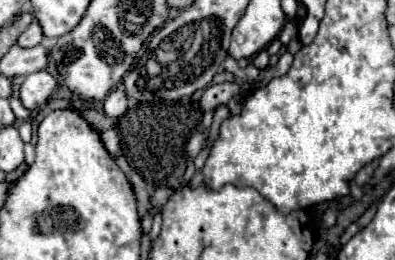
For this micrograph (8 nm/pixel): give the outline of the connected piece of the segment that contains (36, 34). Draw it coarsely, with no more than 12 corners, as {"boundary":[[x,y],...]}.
{"boundary":[[38,20],[26,28],[18,38],[18,46],[32,48],[40,44],[44,32],[40,32]]}

